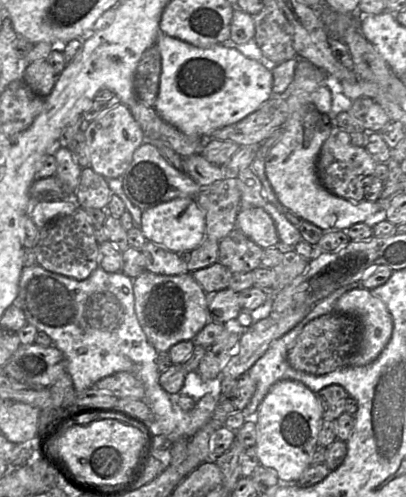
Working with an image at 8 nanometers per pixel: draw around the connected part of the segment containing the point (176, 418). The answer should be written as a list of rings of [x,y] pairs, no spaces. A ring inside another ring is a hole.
[[[39,264],[24,267],[15,304],[23,310],[27,322],[45,332],[52,339],[53,345],[64,354],[66,371],[72,378],[76,392],[91,388],[97,381],[117,372],[131,373],[144,386],[145,401],[153,412],[153,423],[149,425],[155,436],[162,435],[171,443],[180,438],[191,438],[211,420],[221,397],[221,380],[212,381],[211,391],[197,401],[192,410],[184,411],[177,405],[174,396],[168,394],[159,384],[160,372],[156,364],[158,351],[149,343],[136,315],[133,279],[122,271],[109,273],[97,267],[88,278],[77,280],[48,271]]]

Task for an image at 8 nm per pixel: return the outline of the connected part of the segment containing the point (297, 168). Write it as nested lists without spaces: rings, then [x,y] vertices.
[[[326,75],[324,82],[308,78],[294,78],[283,96],[288,104],[288,117],[284,122],[284,132],[265,157],[266,176],[280,203],[302,220],[315,224],[323,231],[345,231],[356,223],[371,223],[381,211],[379,202],[371,202],[365,199],[351,201],[336,196],[324,187],[318,177],[317,158],[334,125],[334,113],[331,110],[332,93],[326,85]]]

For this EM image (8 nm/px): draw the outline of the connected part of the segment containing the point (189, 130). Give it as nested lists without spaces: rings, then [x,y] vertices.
[[[159,33],[155,46],[161,55],[161,74],[159,91],[153,108],[166,123],[187,136],[210,137],[215,130],[239,122],[272,97],[271,69],[257,60],[246,57],[231,46],[230,42],[197,47]]]

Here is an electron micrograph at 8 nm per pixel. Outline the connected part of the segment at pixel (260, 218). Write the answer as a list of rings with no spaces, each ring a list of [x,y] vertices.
[[[261,207],[241,208],[236,219],[236,228],[263,249],[279,245],[276,225]]]

